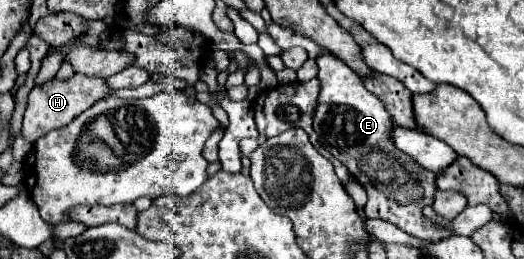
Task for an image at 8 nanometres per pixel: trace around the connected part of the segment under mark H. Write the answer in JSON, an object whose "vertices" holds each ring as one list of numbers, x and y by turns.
{"vertices":[[77,73,63,81,55,77,43,85,35,85,27,97,27,109,25,109,25,117,23,117,21,135,27,141,35,143,41,135,47,135,49,131,71,123,73,117,87,111,95,101,107,97,109,91,111,91,111,87,105,83,103,77,87,77,87,75,77,75]]}

